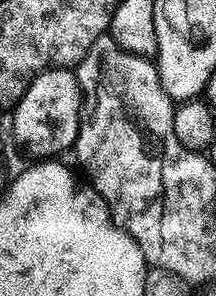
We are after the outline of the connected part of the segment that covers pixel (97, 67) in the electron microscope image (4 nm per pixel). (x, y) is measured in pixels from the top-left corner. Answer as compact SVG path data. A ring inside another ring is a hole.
M112 35L95 39L91 43L91 51L76 66L78 82L93 81L87 85L87 93L93 96L93 110L88 110L81 130L77 132L75 154L81 164L80 172L86 173L88 184L107 203L110 215L118 228L127 231L135 243L139 243L139 251L143 251L146 262L156 267L159 256L158 233L161 225L160 209L163 200L163 138L173 126L174 102L165 94L161 76L157 74L157 66L150 58L129 53Z

